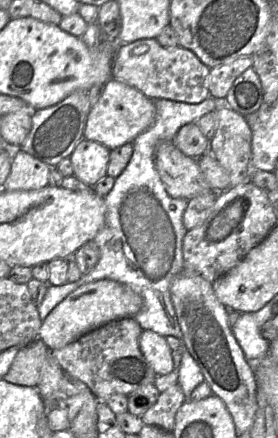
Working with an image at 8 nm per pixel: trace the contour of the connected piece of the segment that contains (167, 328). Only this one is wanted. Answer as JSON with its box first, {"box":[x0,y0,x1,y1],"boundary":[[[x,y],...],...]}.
{"box":[38,96,226,339],"boundary":[[[212,96],[195,104],[168,99],[154,99],[156,117],[153,124],[132,141],[132,156],[123,172],[116,177],[113,188],[104,197],[106,205],[105,226],[93,239],[100,250],[100,259],[97,265],[91,273],[82,276],[75,283],[66,283],[61,286],[49,285],[42,303],[38,306],[42,322],[59,303],[81,285],[102,279],[110,279],[129,286],[142,296],[144,300],[143,307],[133,318],[143,330],[152,330],[164,337],[174,336],[182,339],[183,334],[172,303],[170,287],[173,280],[184,271],[183,238],[188,230],[183,224],[183,214],[189,200],[173,198],[168,194],[155,167],[155,151],[160,142],[172,141],[182,126],[196,122],[203,115],[215,111],[219,102],[226,103],[225,100],[217,101]]]}

